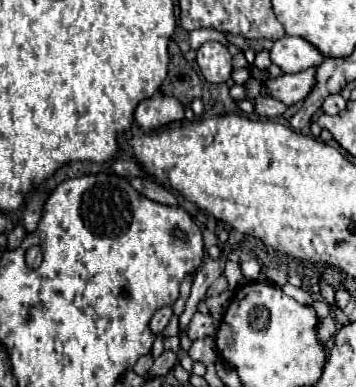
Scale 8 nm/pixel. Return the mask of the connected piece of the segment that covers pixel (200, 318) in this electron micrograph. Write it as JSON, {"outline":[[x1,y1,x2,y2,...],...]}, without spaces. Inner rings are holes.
{"outline":[[196,312,194,318,192,318,192,322,190,322,190,328,188,328,188,338,190,340,198,340,198,338,214,336,214,334,216,334,216,328,214,328,212,316]]}

